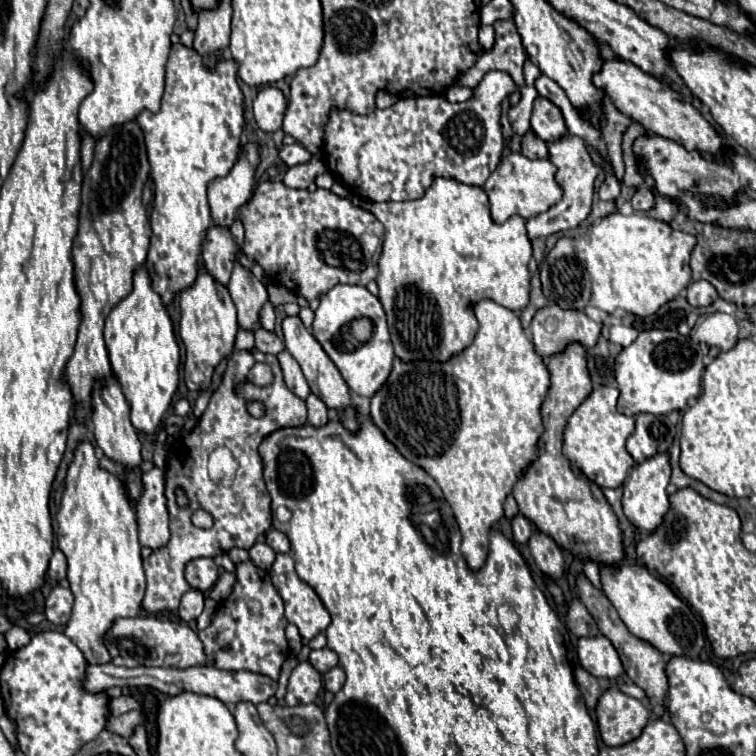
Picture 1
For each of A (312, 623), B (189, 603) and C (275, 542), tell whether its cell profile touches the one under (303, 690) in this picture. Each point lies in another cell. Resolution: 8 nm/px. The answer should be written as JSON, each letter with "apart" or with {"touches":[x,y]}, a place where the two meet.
{"A":"apart","B":"apart","C":"apart"}

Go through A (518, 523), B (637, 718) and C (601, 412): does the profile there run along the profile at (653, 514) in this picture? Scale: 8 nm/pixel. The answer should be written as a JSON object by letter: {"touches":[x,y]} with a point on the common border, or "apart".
{"A":"apart","B":"apart","C":{"touches":[628,474]}}

